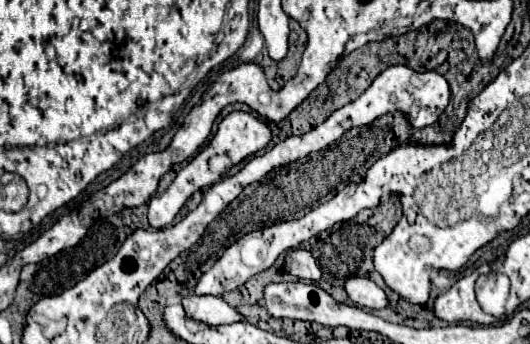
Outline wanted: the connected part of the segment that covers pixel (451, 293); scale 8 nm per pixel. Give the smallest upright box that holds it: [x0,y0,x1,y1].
[435,263,499,325]

